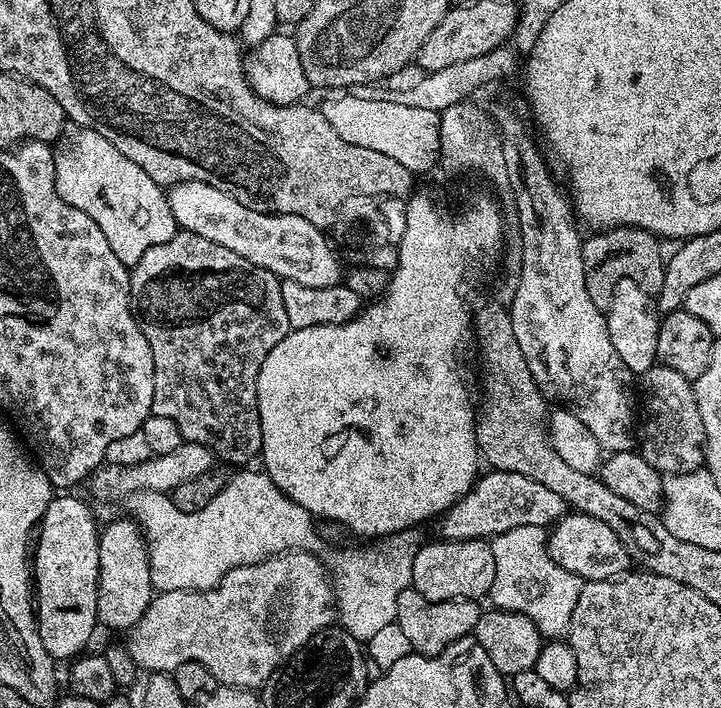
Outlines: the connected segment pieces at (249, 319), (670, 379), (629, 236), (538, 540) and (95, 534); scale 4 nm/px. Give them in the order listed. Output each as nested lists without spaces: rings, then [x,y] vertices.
[[[178,230],[170,242],[162,242],[158,246],[152,246],[138,258],[136,264],[130,268],[130,306],[136,319],[136,325],[146,334],[146,342],[150,342],[150,350],[154,354],[154,402],[152,403],[152,415],[170,418],[174,426],[182,434],[185,442],[198,442],[212,450],[213,457],[220,456],[225,465],[240,464],[236,466],[248,466],[252,459],[260,456],[262,446],[262,426],[258,414],[258,398],[256,387],[258,386],[258,370],[262,370],[262,362],[266,362],[266,354],[282,342],[290,331],[290,318],[286,318],[286,306],[282,303],[281,279],[271,273],[270,270],[262,269],[252,262],[248,262],[241,255],[220,246],[216,242],[210,242],[207,238],[199,237],[198,234]]]
[[[657,363],[656,367],[643,373],[644,393],[639,393],[638,408],[642,415],[638,420],[638,451],[654,470],[661,474],[679,474],[693,472],[704,464],[704,427],[702,414],[698,414],[698,398],[693,381],[687,380],[678,370],[670,370],[670,366]]]
[[[606,228],[596,230],[591,233],[592,237],[587,237],[582,246],[582,258],[584,259],[584,273],[586,274],[586,290],[590,293],[590,299],[594,301],[594,306],[602,310],[610,306],[610,298],[614,298],[614,286],[622,282],[622,278],[630,278],[642,286],[642,290],[653,294],[659,294],[662,290],[662,278],[664,277],[664,265],[666,261],[660,253],[660,240],[652,233],[641,228]]]
[[[518,526],[493,537],[490,543],[495,558],[495,574],[488,596],[497,609],[522,613],[530,618],[547,639],[563,639],[584,582],[580,576],[553,561],[547,537],[547,529],[538,526]]]
[[[76,494],[53,495],[46,514],[38,525],[38,535],[34,540],[34,611],[38,617],[38,627],[42,646],[57,662],[68,662],[81,655],[98,629],[98,546],[100,532],[88,504]]]

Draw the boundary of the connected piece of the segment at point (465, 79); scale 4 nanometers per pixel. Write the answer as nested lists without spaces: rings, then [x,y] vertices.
[[[496,48],[490,54],[486,54],[482,58],[470,58],[470,62],[458,62],[454,66],[446,66],[446,70],[434,70],[433,72],[424,72],[421,75],[421,80],[413,82],[409,88],[384,88],[388,86],[377,86],[376,84],[355,84],[346,89],[346,92],[354,98],[376,99],[378,102],[396,102],[405,106],[418,106],[419,109],[434,110],[438,113],[446,110],[448,106],[453,106],[454,103],[462,103],[467,101],[472,96],[471,92],[475,88],[480,88],[483,84],[488,84],[495,78],[499,72],[504,72],[511,66],[512,60],[507,56],[507,51],[504,48]]]

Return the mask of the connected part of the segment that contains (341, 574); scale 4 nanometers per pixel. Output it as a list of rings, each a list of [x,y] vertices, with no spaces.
[[[407,528],[405,532],[395,532],[393,536],[387,537],[381,543],[384,544],[381,548],[364,548],[361,552],[352,548],[346,552],[332,552],[326,556],[326,567],[332,578],[334,599],[339,612],[339,623],[348,629],[354,639],[367,642],[378,630],[396,622],[398,598],[407,588],[412,587],[416,549],[422,544],[418,533],[416,528]]]

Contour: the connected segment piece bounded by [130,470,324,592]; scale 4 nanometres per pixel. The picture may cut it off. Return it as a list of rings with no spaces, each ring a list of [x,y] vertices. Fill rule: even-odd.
[[[240,470],[229,479],[228,485],[206,506],[197,512],[183,512],[174,506],[171,495],[163,492],[137,492],[131,497],[131,515],[140,526],[144,540],[148,544],[150,558],[150,578],[156,592],[170,590],[186,590],[187,592],[201,592],[212,588],[230,570],[243,564],[257,564],[280,552],[310,552],[323,553],[324,544],[316,533],[317,521],[298,502],[294,502],[263,470]]]

